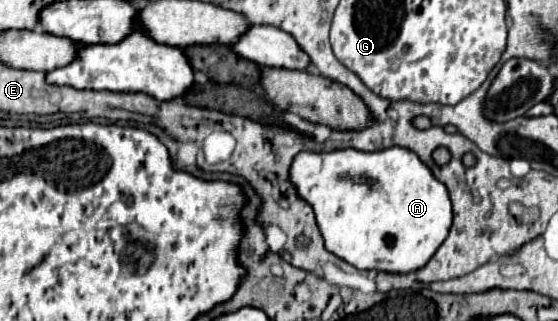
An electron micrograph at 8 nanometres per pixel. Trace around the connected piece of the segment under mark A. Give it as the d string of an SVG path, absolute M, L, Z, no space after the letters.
M392 146L380 152L332 150L300 152L290 166L290 182L316 214L316 224L324 238L324 248L358 270L378 270L388 274L408 274L426 266L432 254L448 236L452 226L452 204L446 186L436 180L426 164L408 148Z

